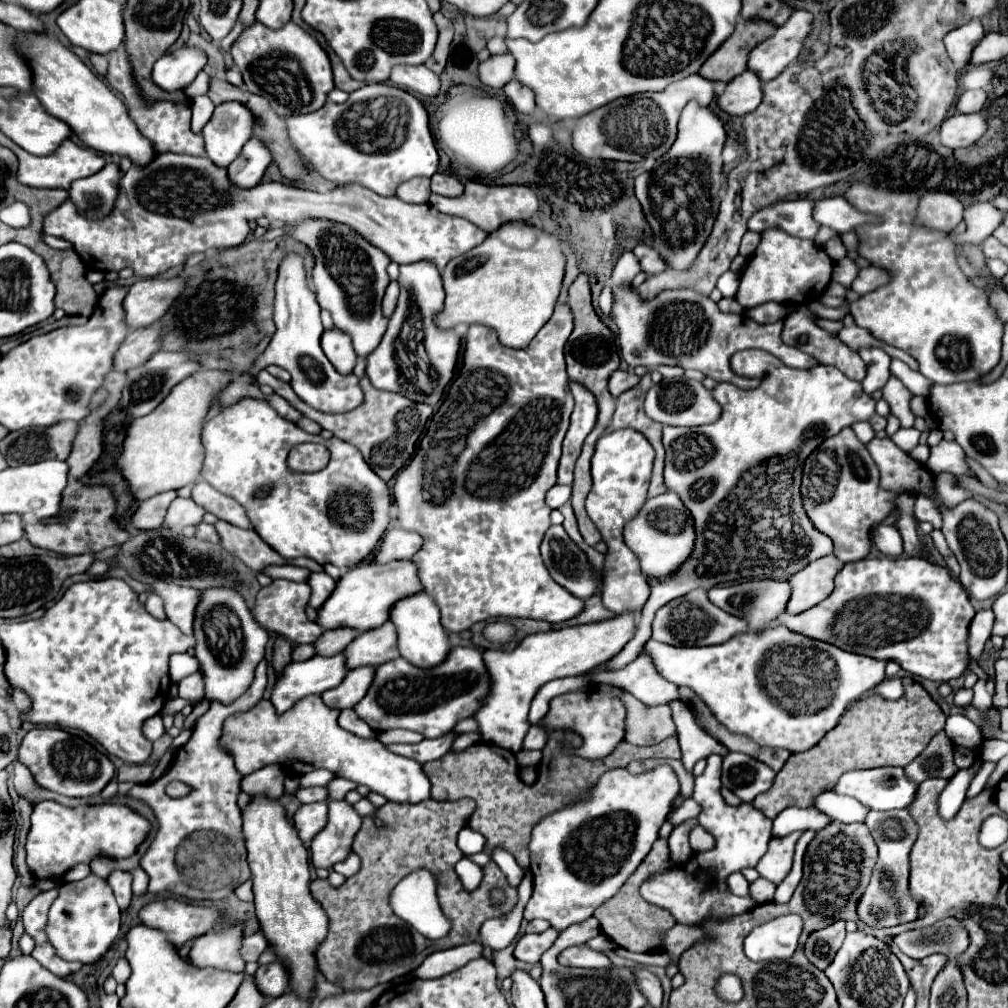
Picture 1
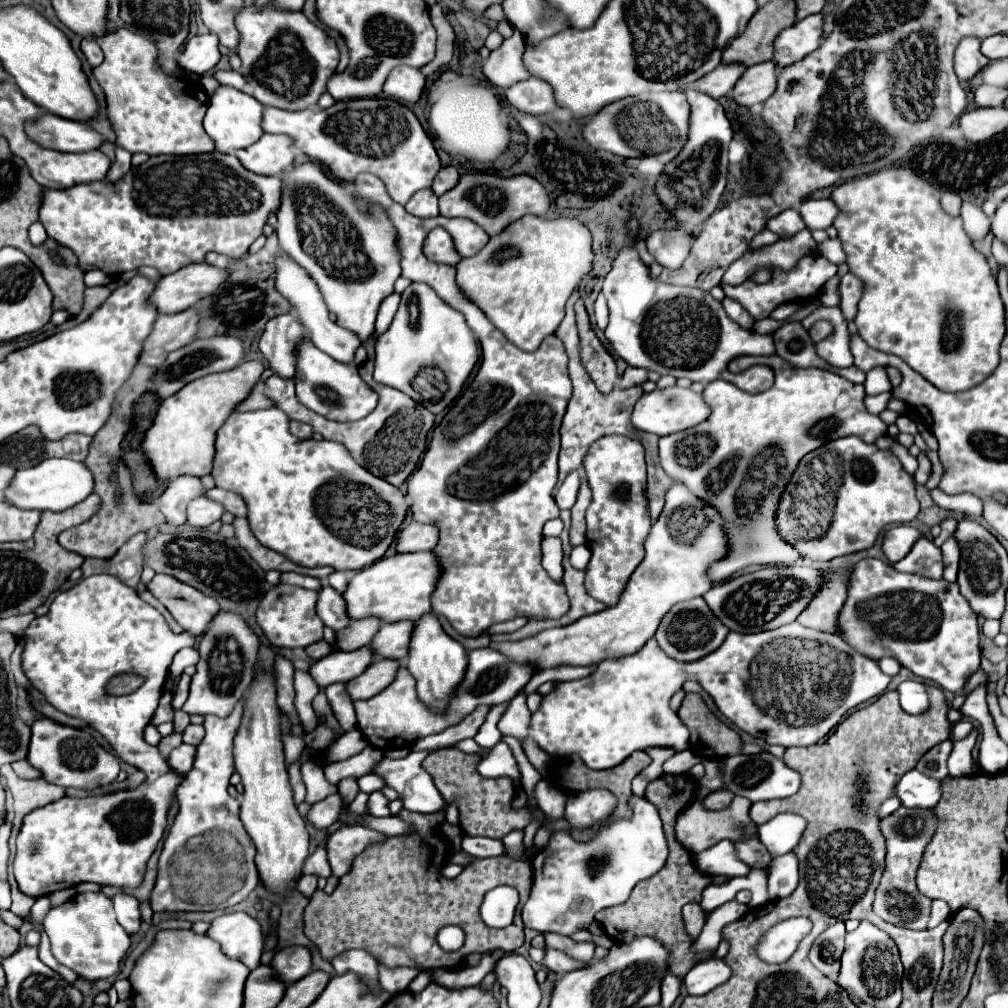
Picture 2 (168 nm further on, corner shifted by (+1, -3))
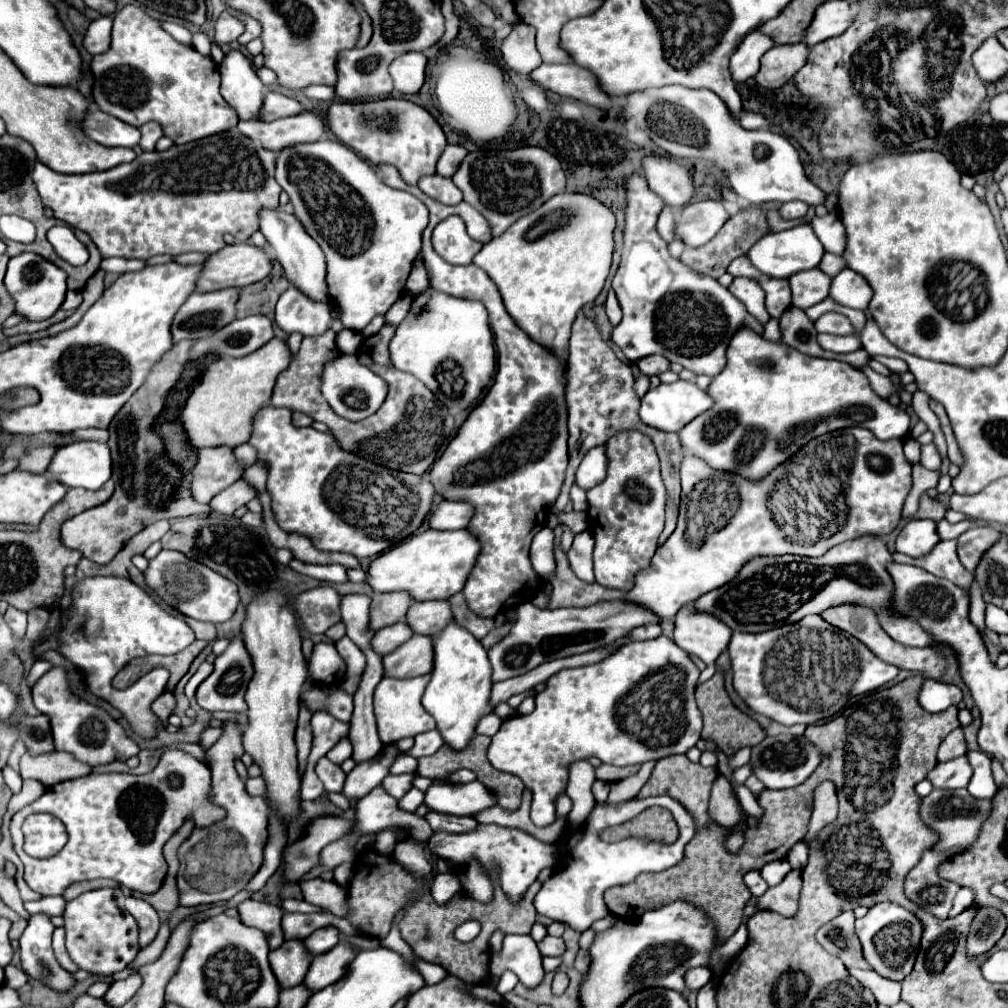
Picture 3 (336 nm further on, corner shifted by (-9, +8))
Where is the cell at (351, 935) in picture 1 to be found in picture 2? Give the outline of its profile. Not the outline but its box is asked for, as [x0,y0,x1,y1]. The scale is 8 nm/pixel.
[303,810,533,968]

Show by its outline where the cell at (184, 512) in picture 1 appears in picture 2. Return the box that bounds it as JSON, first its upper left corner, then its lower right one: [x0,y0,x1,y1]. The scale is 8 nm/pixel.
[187,496,223,528]

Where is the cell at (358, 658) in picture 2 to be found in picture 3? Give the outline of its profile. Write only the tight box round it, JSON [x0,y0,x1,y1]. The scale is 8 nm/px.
[373,621,413,653]

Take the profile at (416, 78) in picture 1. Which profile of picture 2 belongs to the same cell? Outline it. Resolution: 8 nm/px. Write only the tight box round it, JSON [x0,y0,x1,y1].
[385,66,425,102]

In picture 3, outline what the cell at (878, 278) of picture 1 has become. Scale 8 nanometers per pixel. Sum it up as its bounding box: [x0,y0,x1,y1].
[829,269,871,311]

